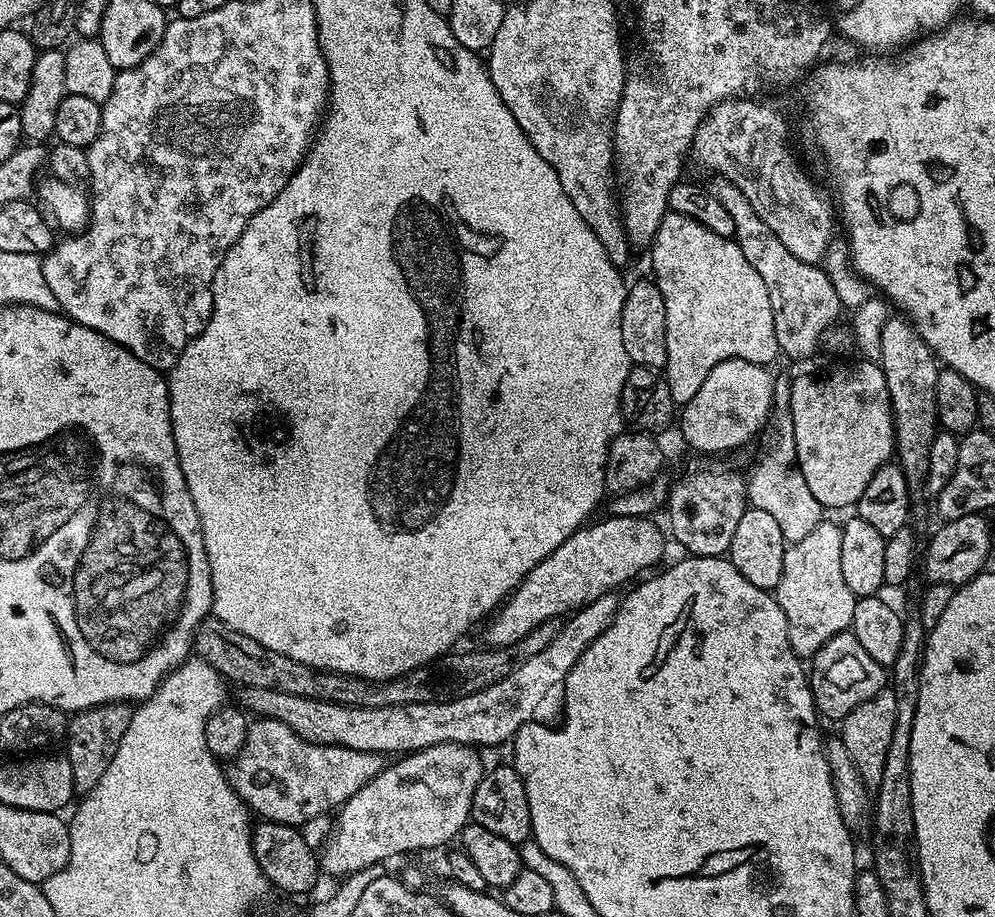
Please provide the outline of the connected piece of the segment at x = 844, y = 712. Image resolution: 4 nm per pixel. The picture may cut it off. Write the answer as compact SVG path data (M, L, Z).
M849 630L830 638L830 642L826 642L826 646L822 646L822 650L811 657L810 683L817 713L825 721L840 722L850 714L850 710L854 710L854 706L862 706L862 702L874 698L874 694L885 688L886 670L874 662L870 654L866 654L856 635Z

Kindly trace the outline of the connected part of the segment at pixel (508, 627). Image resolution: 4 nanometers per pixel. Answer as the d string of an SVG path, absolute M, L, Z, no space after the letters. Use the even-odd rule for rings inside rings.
M609 515L607 519L600 520L597 524L589 523L580 528L570 538L566 538L566 542L562 542L562 546L558 546L558 550L554 550L546 558L542 558L542 562L538 562L538 566L534 566L534 570L530 570L530 574L526 574L526 578L514 589L511 596L501 603L491 619L487 621L487 624L489 623L487 641L489 645L502 648L510 646L514 642L518 642L518 638L530 634L530 630L534 630L534 626L547 620L567 617L583 608L585 604L594 602L594 598L607 592L616 592L627 580L633 579L632 581L635 581L641 574L657 567L655 564L664 556L665 533L662 528L662 533L660 533L659 526L654 522L655 519L647 516L613 515Z

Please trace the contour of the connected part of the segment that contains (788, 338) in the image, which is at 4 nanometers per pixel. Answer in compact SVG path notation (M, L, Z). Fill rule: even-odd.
M723 178L717 179L717 181L716 185L711 185L710 190L714 194L714 198L718 198L718 202L722 202L722 207L730 210L730 219L734 221L736 244L742 250L742 254L746 254L746 262L750 262L750 266L754 266L754 270L758 270L762 282L766 282L766 294L770 294L770 310L774 310L774 334L778 338L781 353L785 357L788 355L790 358L788 360L792 362L814 355L819 348L822 348L828 333L839 321L836 319L840 316L840 296L836 293L831 278L823 272L823 267L802 262L802 258L794 258L794 254L790 254L790 250L786 250L786 246L782 246L778 234L774 234L774 230L770 230L770 226L766 226L766 222L762 222L762 218L758 218L758 210L754 210L754 206L750 206L746 194L742 194L742 190L738 190L738 186L734 186Z

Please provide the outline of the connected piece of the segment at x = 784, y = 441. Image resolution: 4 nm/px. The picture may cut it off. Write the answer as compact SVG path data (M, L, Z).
M785 364L779 371L776 370L772 381L772 410L770 413L774 422L773 434L763 450L758 464L751 474L748 474L749 505L756 509L765 510L773 515L781 527L782 536L787 543L806 538L814 526L820 524L824 516L821 507L810 486L803 477L801 468L797 465L796 447L794 446L793 414L790 410L790 390L795 371L791 365Z

